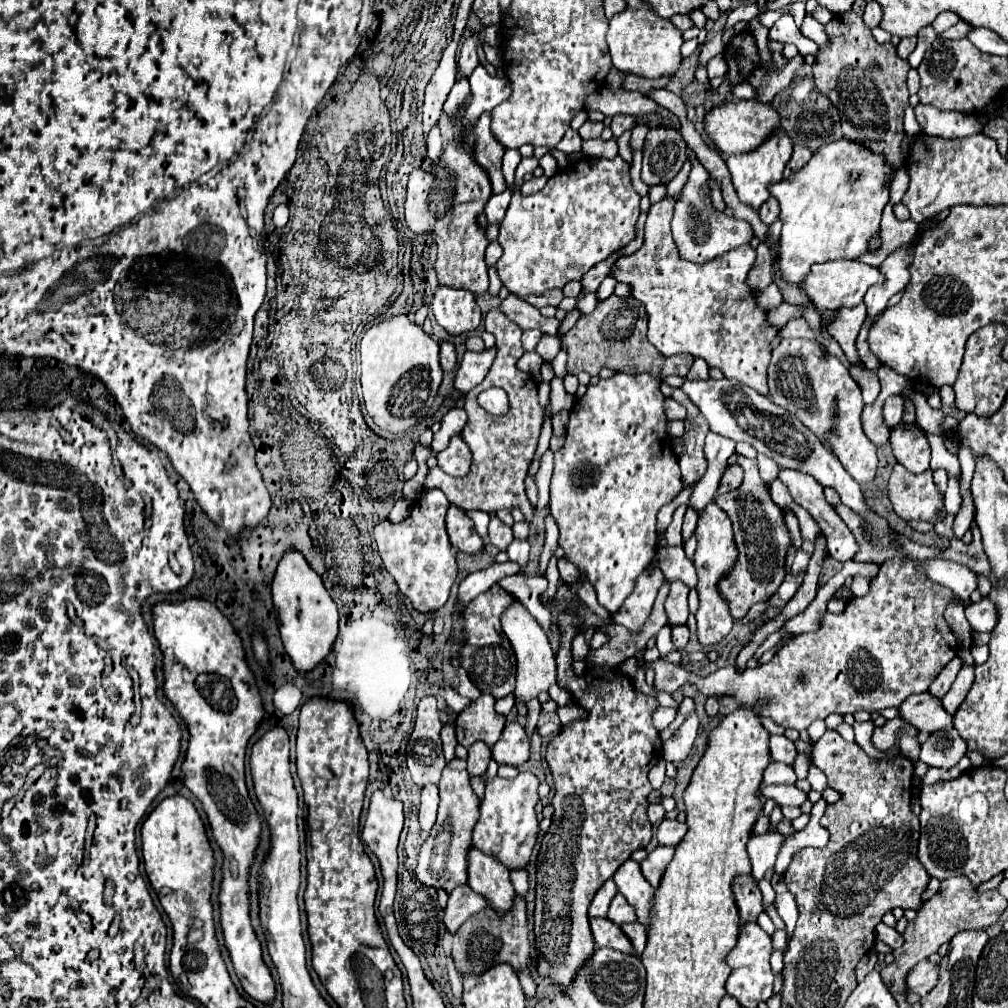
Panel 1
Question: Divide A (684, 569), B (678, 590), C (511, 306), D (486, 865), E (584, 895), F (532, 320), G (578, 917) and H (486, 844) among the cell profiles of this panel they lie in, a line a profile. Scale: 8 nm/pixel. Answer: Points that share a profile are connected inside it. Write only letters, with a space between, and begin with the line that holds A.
A
B
C F
D
E G
H

